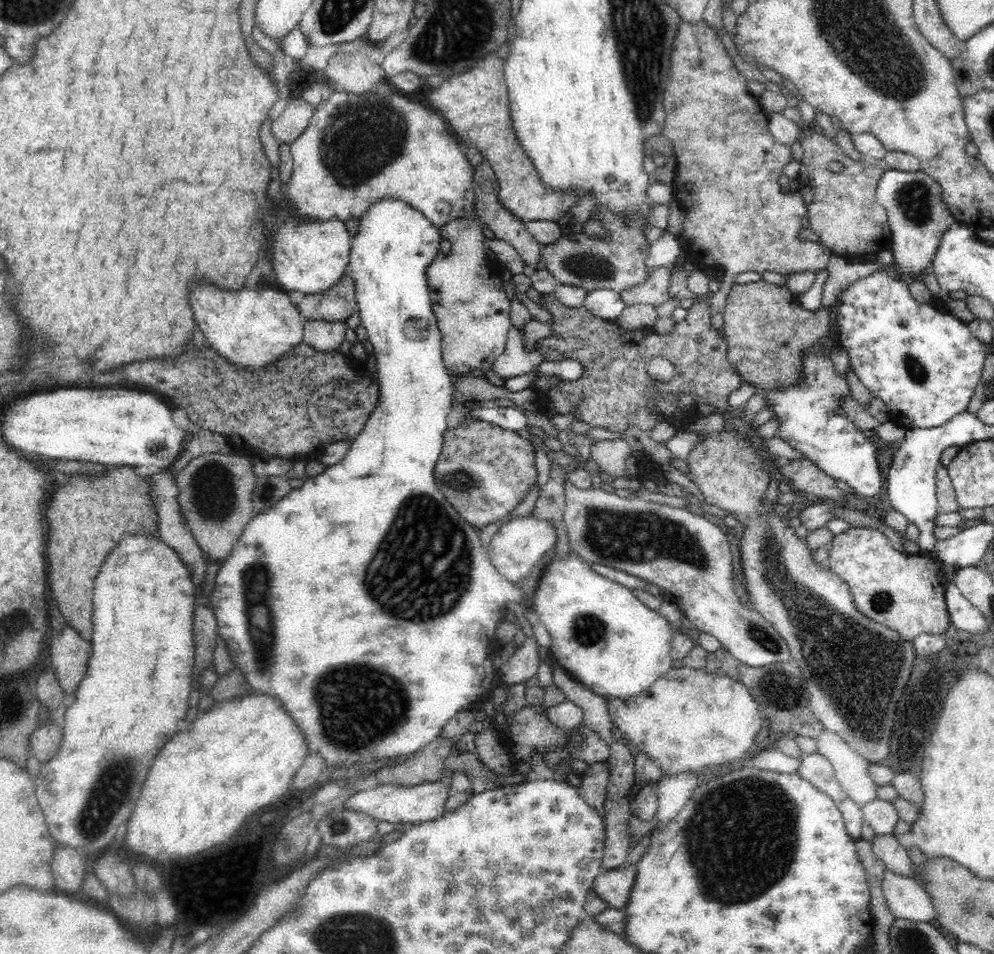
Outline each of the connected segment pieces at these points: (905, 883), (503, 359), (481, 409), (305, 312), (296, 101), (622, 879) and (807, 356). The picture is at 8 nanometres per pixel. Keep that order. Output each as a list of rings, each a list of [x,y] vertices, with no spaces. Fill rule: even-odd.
[[[885,868],[881,882],[882,892],[894,919],[903,918],[912,922],[935,922],[931,896],[914,878],[896,874]]]
[[[511,325],[510,332],[507,334],[505,350],[501,356],[491,366],[492,372],[498,374],[504,381],[515,376],[528,374],[534,367],[543,362],[541,352],[534,350],[528,354],[522,345],[522,333]]]
[[[472,404],[470,416],[512,431],[526,429],[528,425],[526,415],[524,416],[524,412],[518,408],[496,408],[493,405],[477,406]]]
[[[345,275],[330,292],[305,296],[298,310],[307,322],[346,323],[349,318],[358,313],[355,284]]]
[[[300,96],[290,98],[281,114],[271,122],[274,138],[288,146],[308,128],[314,110]]]
[[[627,860],[614,869],[607,870],[605,874],[598,875],[592,890],[609,908],[623,910],[628,902],[628,894],[636,876],[637,865]]]
[[[818,342],[803,353],[800,380],[786,388],[766,389],[763,408],[771,409],[772,418],[779,421],[778,433],[774,437],[798,451],[800,459],[816,465],[828,478],[844,482],[858,496],[874,498],[882,490],[877,448],[871,438],[846,422],[845,408],[841,404],[848,397],[851,397],[851,389],[847,375],[836,371],[830,354],[825,355]]]

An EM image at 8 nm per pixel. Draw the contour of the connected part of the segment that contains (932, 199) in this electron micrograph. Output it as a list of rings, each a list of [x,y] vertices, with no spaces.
[[[886,168],[882,172],[875,195],[888,217],[891,234],[889,250],[892,254],[888,270],[894,278],[910,276],[922,279],[922,276],[930,272],[931,262],[942,235],[956,221],[942,201],[940,192],[940,185],[922,170],[900,172]]]

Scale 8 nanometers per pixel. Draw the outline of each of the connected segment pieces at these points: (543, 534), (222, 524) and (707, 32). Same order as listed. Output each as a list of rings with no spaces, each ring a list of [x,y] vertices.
[[[526,516],[526,518],[513,519],[503,525],[491,538],[486,549],[498,573],[506,577],[506,581],[510,583],[521,584],[522,580],[529,576],[532,568],[542,560],[542,556],[554,548],[555,542],[556,533],[552,523],[546,523],[538,517],[534,519],[534,517]]]
[[[234,453],[201,454],[174,476],[180,515],[210,564],[222,564],[227,559],[247,524],[255,517],[251,494],[257,479],[250,459]]]
[[[680,21],[676,32],[676,38],[673,40],[671,61],[670,61],[670,82],[668,82],[668,92],[664,94],[663,105],[665,106],[665,126],[663,128],[663,135],[668,140],[672,140],[674,144],[674,152],[676,152],[676,178],[673,180],[674,200],[680,202],[684,214],[686,214],[686,221],[684,222],[684,229],[679,238],[684,240],[688,252],[688,258],[691,258],[703,270],[723,268],[725,274],[742,274],[743,272],[757,272],[762,274],[766,270],[778,272],[778,274],[789,275],[797,272],[806,271],[821,271],[830,262],[830,257],[833,255],[832,251],[826,247],[820,247],[816,241],[800,241],[798,239],[798,232],[802,226],[802,219],[806,215],[804,208],[804,201],[797,191],[782,193],[780,185],[778,185],[778,176],[782,174],[782,168],[789,161],[790,147],[782,145],[772,137],[772,133],[768,130],[768,116],[762,111],[762,107],[758,104],[758,100],[752,97],[746,90],[746,78],[738,73],[737,67],[734,65],[735,61],[728,57],[730,53],[724,49],[724,45],[718,41],[718,37],[714,35],[714,31],[706,25],[706,21],[700,21],[694,26]]]

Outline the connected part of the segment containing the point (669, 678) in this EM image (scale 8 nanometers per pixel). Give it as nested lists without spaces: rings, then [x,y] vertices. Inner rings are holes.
[[[682,664],[638,696],[610,699],[607,707],[615,727],[660,765],[665,776],[683,772],[698,775],[709,767],[744,757],[762,726],[756,702],[740,682]]]

